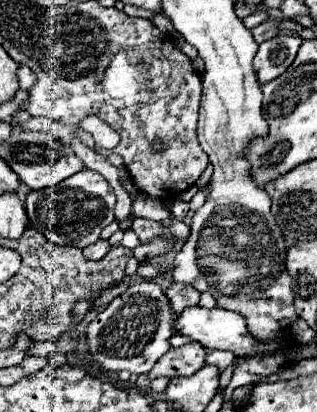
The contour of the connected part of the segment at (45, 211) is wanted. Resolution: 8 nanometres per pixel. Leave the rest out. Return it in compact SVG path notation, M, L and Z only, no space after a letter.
M86 167L64 179L60 185L32 191L26 197L26 213L30 217L30 225L36 231L42 231L42 235L46 235L46 239L52 243L72 245L78 249L84 249L100 239L100 231L114 221L114 205L116 195L108 181L100 173Z

